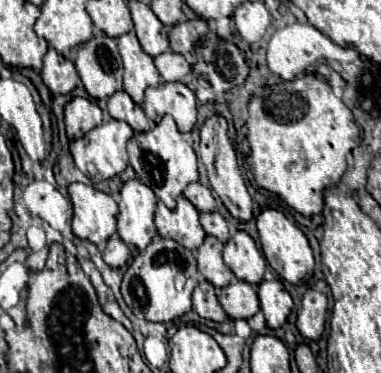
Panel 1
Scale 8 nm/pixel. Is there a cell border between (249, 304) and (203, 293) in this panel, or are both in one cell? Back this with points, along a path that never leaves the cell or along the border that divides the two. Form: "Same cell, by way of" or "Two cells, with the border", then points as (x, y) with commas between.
Two cells, with the border (217, 288), (216, 293), (218, 296), (219, 304), (222, 305), (224, 311), (226, 311), (227, 316), (229, 318)

